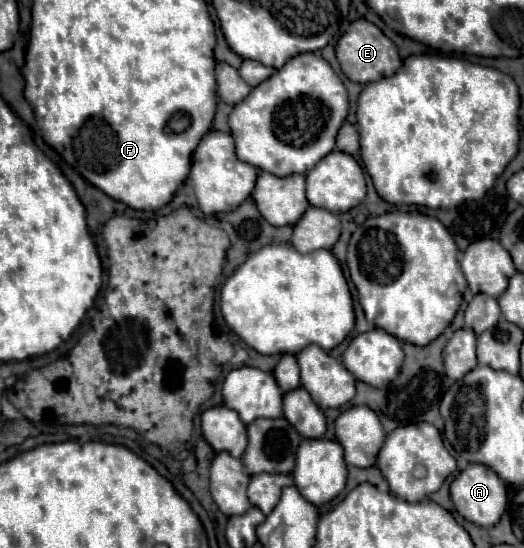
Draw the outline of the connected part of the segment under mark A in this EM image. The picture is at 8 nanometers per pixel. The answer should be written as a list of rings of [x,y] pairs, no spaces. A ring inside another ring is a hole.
[[[469,464],[451,482],[451,500],[457,508],[457,512],[465,520],[469,520],[473,524],[479,524],[483,528],[489,528],[489,526],[499,522],[499,518],[505,510],[505,504],[507,504],[505,482],[499,476],[495,476],[495,472],[491,472],[491,468],[487,468],[485,464]]]

